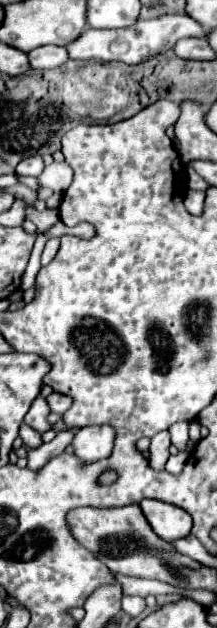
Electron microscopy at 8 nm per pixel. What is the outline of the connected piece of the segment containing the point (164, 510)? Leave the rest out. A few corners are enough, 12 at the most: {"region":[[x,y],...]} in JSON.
{"region":[[153,498],[139,506],[167,542],[191,532],[183,508]]}

